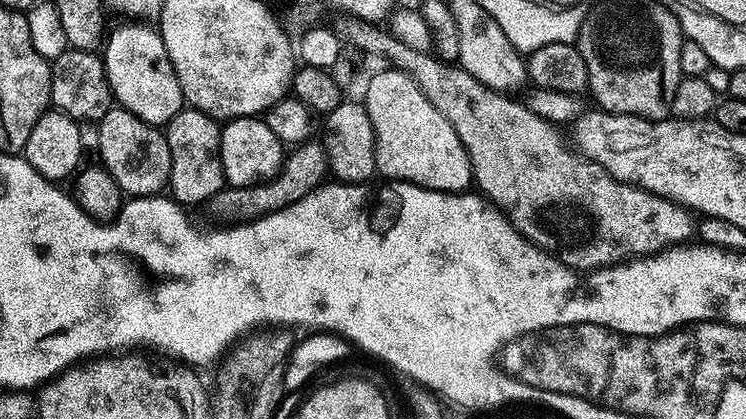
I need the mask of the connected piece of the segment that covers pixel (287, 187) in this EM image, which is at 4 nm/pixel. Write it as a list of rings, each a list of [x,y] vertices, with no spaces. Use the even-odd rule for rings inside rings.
[[[305,142],[295,145],[285,155],[284,163],[281,164],[279,172],[262,184],[251,184],[245,188],[234,188],[226,186],[218,194],[214,194],[206,201],[206,209],[216,220],[221,220],[221,225],[232,226],[235,224],[246,224],[253,220],[261,220],[269,216],[271,212],[282,210],[310,194],[315,188],[325,183],[329,175],[328,159],[324,153],[323,143]]]

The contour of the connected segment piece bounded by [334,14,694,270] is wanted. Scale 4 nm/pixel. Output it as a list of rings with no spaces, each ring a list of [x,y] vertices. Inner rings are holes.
[[[347,14],[341,15],[339,19],[340,21],[335,22],[334,29],[345,45],[353,44],[372,56],[381,56],[384,62],[393,68],[399,68],[418,84],[418,90],[422,90],[422,94],[430,98],[434,110],[438,110],[438,114],[442,114],[442,118],[446,118],[446,122],[454,126],[470,158],[475,187],[503,212],[506,219],[529,242],[546,252],[558,254],[559,260],[567,268],[606,268],[609,264],[618,264],[637,256],[651,256],[662,248],[693,239],[694,220],[691,220],[693,217],[683,204],[656,196],[645,188],[636,188],[633,184],[615,180],[593,160],[585,160],[575,151],[570,152],[556,134],[557,125],[538,118],[538,114],[530,111],[519,99],[511,100],[514,99],[511,95],[487,88],[485,84],[478,82],[478,78],[460,67],[459,63],[442,60],[431,51],[414,50],[414,46],[398,42],[398,38],[394,38],[379,23],[359,20],[357,16]]]

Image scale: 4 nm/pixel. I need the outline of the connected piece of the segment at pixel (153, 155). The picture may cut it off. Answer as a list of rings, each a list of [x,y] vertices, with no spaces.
[[[113,106],[98,121],[100,128],[99,163],[109,177],[129,197],[155,196],[168,188],[170,178],[170,146],[168,137],[157,125],[142,122],[130,110]]]

